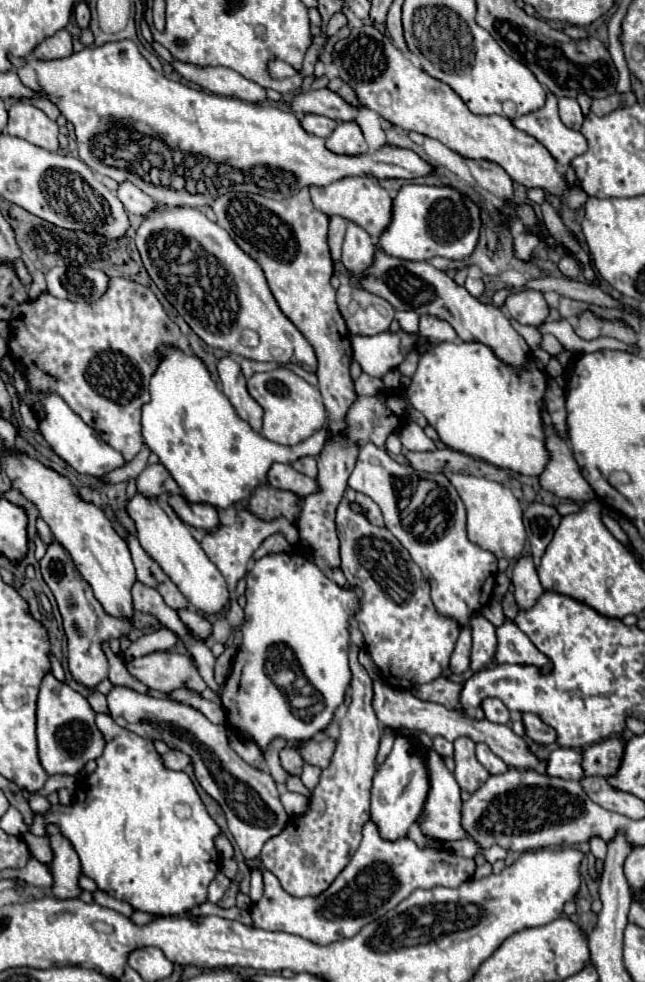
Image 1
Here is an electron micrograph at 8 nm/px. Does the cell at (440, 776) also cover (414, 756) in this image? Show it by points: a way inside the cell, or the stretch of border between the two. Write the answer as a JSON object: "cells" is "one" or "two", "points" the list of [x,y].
{"cells":"two","points":[[399,732],[404,735],[413,735],[416,738],[416,743],[421,748],[427,750],[430,788],[424,805],[423,815],[419,822]]}

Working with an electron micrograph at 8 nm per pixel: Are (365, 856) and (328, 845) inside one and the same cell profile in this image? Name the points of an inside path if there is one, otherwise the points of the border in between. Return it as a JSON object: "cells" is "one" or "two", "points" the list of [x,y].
{"cells":"two","points":[[329,887],[349,863],[350,855],[357,851],[362,840],[362,829],[370,819]]}

